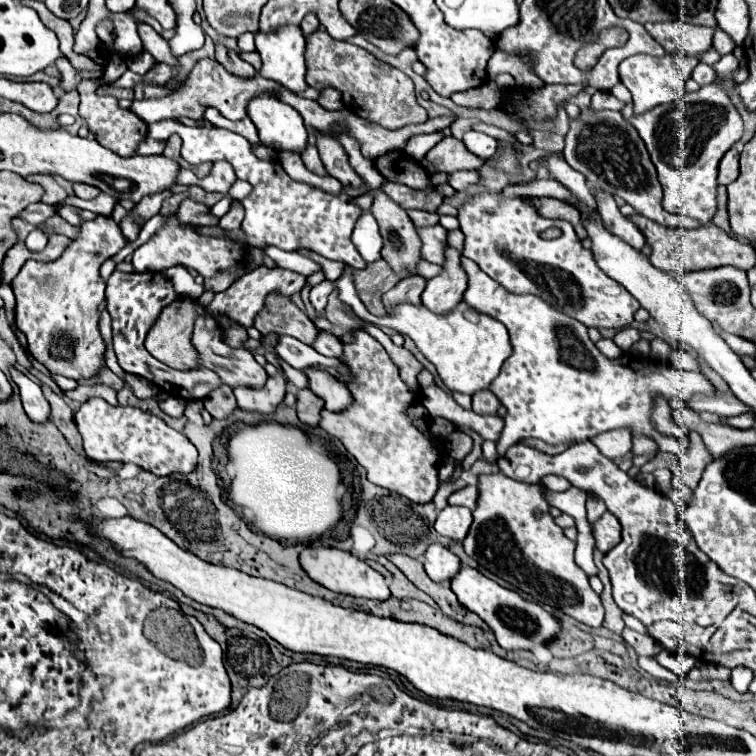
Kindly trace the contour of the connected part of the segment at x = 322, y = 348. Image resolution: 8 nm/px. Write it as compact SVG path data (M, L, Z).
M318 331L318 339L312 347L316 347L318 353L326 357L340 357L340 351L342 351L342 343L336 337L328 335L326 331Z

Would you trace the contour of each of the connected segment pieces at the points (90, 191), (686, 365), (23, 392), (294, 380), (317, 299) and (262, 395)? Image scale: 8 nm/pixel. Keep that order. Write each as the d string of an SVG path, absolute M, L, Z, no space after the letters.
M74 183L74 195L80 199L94 199L100 195L100 191L96 191L96 187L88 187L84 183Z
M672 349L672 353L670 353L670 363L672 363L676 369L700 371L700 365L696 363L696 359L694 359L694 357L690 357L688 353L680 351L680 349Z
M10 367L10 377L12 377L12 381L18 385L20 399L22 399L22 407L24 407L26 415L28 415L32 421L36 421L36 423L48 421L50 405L48 405L48 401L44 399L40 385L34 383L34 381L30 381L24 373L20 373L20 371L14 369L14 367Z
M278 357L278 363L280 363L280 369L284 371L284 375L286 375L286 379L288 379L288 383L290 383L292 387L296 387L296 389L308 387L308 379L304 379L304 373L302 373L302 371L290 367L290 365L288 365L284 359L280 359L280 357Z
M322 281L320 285L316 285L312 291L310 291L310 303L312 307L316 309L316 317L320 317L326 309L326 303L328 303L328 295L332 293L334 289L334 283L330 281Z
M276 373L274 377L268 377L264 387L260 387L260 389L236 387L234 395L236 395L236 401L238 401L240 409L272 413L284 401L286 379L284 379L282 373Z

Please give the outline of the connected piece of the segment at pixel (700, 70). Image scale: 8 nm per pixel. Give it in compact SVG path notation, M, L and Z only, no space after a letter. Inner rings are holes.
M700 62L692 73L692 79L695 80L700 86L710 84L715 79L715 71L711 66Z

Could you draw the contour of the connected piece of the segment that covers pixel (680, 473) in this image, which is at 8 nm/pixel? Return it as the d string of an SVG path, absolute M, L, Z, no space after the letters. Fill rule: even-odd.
M690 433L690 445L686 451L686 457L682 457L674 465L674 487L682 489L694 489L702 477L704 467L712 461L712 455L706 451L701 437L696 433Z

